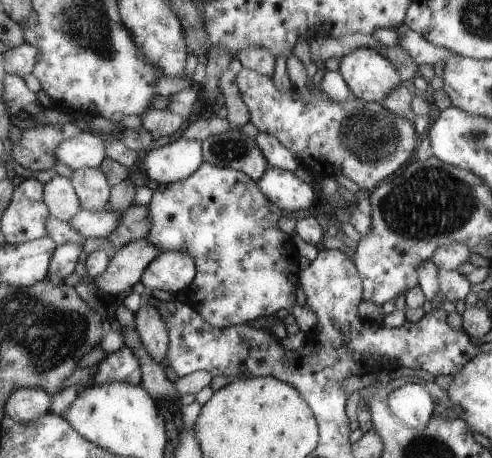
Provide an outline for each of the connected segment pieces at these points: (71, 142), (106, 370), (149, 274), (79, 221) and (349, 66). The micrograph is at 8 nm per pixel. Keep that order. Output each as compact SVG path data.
M80 132L60 142L55 151L56 161L68 168L100 167L107 158L103 140L87 132Z
M122 346L120 350L108 354L99 364L92 366L96 368L96 377L85 385L84 390L92 385L102 385L112 380L138 385L141 366L138 366L138 360L130 350L128 346Z
M167 251L155 257L141 277L146 287L177 295L185 291L197 276L196 262L188 253Z
M81 209L68 222L75 232L84 239L89 237L107 238L118 225L120 213L110 210L90 211Z
M361 47L340 60L339 74L349 92L368 103L382 103L400 84L396 66L378 50Z

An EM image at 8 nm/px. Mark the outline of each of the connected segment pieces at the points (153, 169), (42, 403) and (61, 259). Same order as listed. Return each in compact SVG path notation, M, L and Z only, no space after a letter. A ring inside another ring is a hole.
M184 138L158 148L154 146L143 152L140 160L140 169L160 186L188 178L205 163L201 142Z
M22 388L10 398L5 413L16 421L34 423L51 412L50 406L50 396L43 389Z
M73 241L57 246L52 254L46 280L54 285L64 285L63 280L75 272L83 246Z

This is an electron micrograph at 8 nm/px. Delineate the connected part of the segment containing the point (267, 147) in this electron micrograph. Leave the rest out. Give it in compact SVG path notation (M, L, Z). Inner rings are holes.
M259 131L253 140L265 157L265 162L269 167L291 171L292 173L298 168L300 162L288 148L285 148L280 143L276 136L270 135L268 132Z

